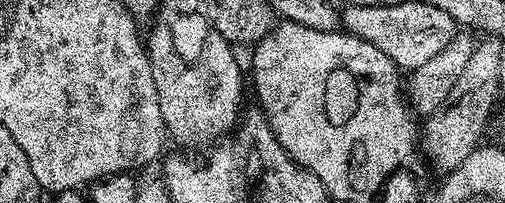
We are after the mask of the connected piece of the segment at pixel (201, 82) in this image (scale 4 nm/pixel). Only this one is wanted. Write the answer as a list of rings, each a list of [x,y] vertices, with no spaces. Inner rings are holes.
[[[169,23],[158,24],[147,35],[144,40],[146,46],[146,57],[150,59],[152,66],[152,82],[154,93],[158,98],[160,106],[160,118],[166,123],[166,135],[171,141],[179,144],[179,149],[194,150],[190,148],[202,148],[213,145],[222,139],[239,123],[240,113],[243,111],[242,104],[242,76],[244,69],[236,62],[233,47],[223,36],[214,34],[203,46],[198,59],[187,62],[178,56],[173,46],[172,34]]]

